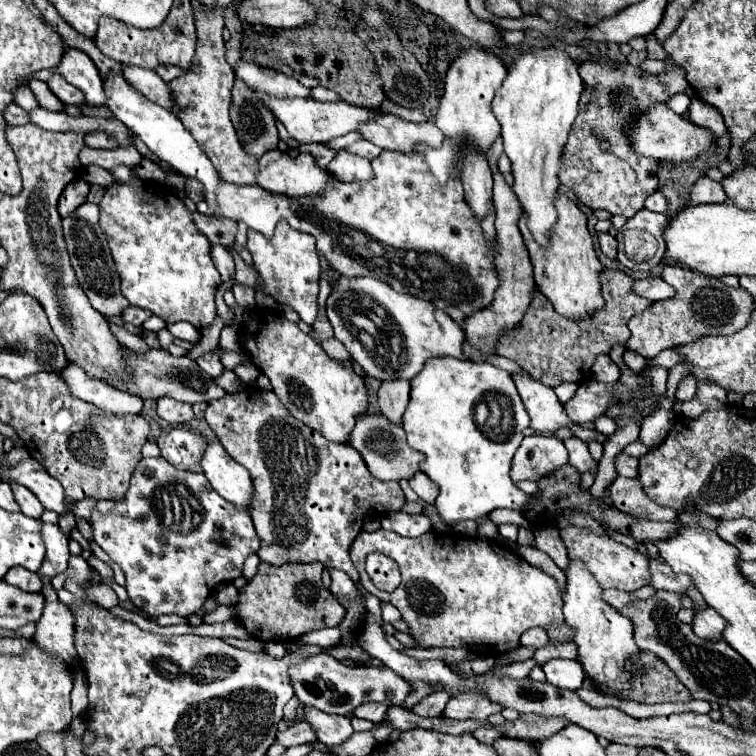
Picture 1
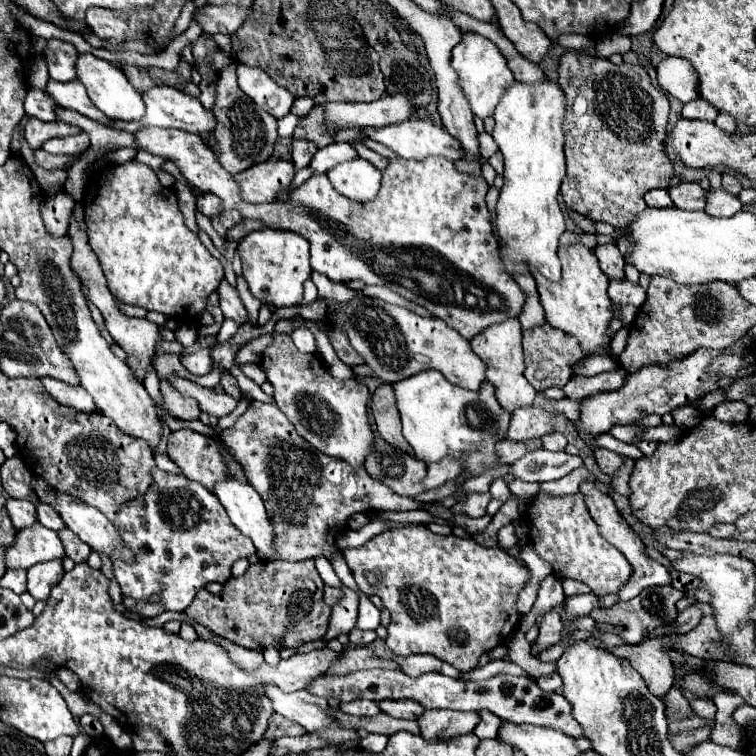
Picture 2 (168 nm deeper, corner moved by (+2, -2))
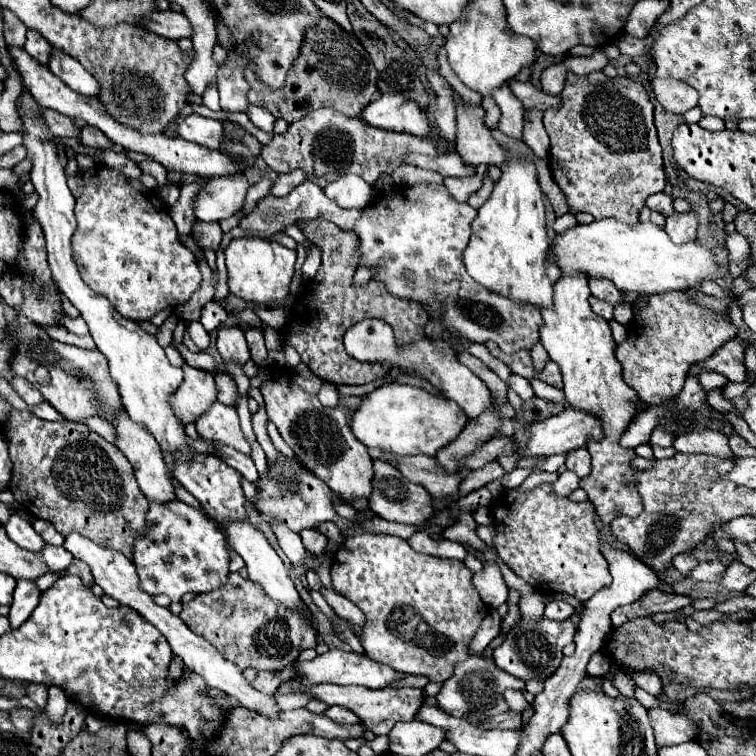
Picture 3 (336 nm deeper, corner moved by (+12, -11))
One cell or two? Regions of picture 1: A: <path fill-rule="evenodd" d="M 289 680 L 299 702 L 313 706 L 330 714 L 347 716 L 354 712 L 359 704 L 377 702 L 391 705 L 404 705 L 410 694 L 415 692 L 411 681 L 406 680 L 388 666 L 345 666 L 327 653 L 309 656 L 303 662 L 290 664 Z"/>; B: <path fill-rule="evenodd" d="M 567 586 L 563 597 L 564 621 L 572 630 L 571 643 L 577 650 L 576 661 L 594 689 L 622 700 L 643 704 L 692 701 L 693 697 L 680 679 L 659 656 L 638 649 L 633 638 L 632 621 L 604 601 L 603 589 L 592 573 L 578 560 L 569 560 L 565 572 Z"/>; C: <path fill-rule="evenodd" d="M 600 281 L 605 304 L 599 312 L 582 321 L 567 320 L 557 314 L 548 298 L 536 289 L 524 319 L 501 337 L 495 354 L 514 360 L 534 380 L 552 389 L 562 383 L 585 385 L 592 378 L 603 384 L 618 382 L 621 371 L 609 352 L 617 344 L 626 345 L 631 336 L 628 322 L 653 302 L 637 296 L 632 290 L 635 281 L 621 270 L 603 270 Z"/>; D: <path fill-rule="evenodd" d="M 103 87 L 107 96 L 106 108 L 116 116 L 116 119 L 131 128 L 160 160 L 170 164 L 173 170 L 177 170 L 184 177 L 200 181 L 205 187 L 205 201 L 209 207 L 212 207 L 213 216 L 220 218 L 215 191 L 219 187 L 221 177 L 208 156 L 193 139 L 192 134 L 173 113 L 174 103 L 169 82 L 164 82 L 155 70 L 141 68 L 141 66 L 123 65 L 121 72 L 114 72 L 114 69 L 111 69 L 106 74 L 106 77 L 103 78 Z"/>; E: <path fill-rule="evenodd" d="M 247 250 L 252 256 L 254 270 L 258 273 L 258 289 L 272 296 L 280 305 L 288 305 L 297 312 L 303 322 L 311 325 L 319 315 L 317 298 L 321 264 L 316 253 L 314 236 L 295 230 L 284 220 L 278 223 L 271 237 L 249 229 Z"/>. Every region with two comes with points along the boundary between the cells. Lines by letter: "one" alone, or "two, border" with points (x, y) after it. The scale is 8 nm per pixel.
A: one
B: two, border (639, 650), (626, 662), (626, 668), (631, 674), (628, 690), (616, 693), (593, 684)
C: two, border (608, 354), (602, 353), (595, 358), (591, 367), (592, 377)
D: two, border (121, 71), (124, 77), (137, 90), (172, 113)
E: one

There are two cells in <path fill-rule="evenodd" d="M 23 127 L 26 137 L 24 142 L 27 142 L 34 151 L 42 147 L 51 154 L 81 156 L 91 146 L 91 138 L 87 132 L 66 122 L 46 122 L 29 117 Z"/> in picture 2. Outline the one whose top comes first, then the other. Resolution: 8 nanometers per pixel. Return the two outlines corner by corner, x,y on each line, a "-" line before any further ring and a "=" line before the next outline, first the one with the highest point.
29,117
24,122
23,127
26,137
24,142
27,142
34,151
41,148
46,140
75,135
81,132
80,127
76,125
62,121
46,122
34,117
=
81,131
75,135
46,140
41,147
51,154
74,154
81,156
90,146
90,136
88,136
87,132

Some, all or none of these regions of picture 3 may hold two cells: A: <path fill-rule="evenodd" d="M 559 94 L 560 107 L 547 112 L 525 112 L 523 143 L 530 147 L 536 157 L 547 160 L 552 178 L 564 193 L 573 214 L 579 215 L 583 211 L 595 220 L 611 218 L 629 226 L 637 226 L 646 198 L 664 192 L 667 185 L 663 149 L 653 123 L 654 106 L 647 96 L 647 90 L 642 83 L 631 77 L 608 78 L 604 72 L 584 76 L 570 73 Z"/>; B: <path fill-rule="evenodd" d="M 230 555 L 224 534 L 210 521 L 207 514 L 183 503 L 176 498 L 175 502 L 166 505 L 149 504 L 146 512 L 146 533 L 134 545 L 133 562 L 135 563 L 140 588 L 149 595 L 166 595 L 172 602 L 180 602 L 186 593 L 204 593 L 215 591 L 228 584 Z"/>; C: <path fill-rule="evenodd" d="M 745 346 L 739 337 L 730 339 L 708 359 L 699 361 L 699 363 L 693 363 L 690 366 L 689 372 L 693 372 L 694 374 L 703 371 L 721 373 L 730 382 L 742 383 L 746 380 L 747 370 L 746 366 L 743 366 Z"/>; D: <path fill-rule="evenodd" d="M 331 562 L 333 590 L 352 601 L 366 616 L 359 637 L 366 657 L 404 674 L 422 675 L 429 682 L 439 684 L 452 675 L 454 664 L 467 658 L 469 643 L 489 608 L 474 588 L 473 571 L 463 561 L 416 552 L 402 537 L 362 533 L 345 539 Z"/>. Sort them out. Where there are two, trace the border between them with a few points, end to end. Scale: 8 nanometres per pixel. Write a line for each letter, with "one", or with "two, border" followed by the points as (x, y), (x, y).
A: two, border (544, 112), (542, 124), (550, 141), (547, 159)
B: one
C: one
D: one

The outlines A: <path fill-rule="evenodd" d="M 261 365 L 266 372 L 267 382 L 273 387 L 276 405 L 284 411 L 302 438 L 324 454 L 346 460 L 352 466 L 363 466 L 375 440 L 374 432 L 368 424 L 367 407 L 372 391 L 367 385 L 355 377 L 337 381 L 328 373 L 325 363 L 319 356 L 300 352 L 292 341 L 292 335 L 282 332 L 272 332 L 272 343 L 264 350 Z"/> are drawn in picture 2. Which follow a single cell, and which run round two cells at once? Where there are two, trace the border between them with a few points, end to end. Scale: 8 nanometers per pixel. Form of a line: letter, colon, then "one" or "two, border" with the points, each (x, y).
A: one

